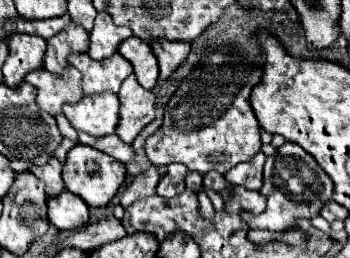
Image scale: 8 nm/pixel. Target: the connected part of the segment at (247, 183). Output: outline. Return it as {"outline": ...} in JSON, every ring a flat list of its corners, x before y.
{"outline":[[263,145,263,149,257,153,257,157,253,157,253,161,235,165,229,173,225,173,225,179,233,185,241,185,245,189,259,191,263,185,263,165,271,153,275,153,275,147]]}

